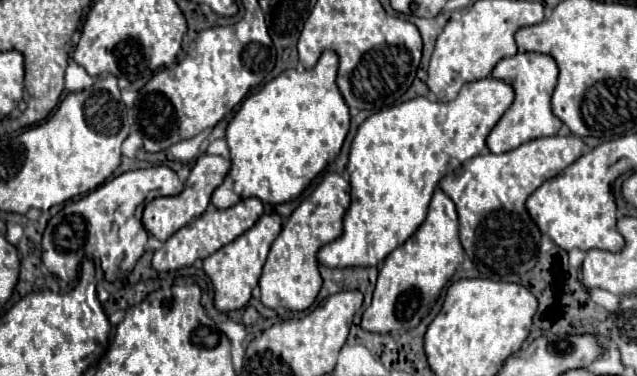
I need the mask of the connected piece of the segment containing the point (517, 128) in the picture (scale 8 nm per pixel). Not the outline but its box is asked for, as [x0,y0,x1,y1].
[487,53,563,153]

